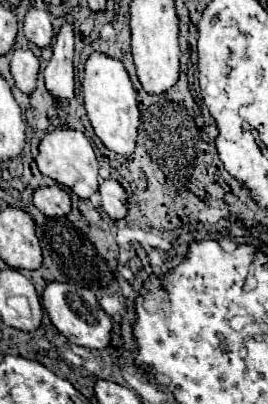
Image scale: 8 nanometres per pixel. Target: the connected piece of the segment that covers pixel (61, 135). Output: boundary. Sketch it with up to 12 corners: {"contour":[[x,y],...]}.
{"contour":[[55,128],[39,142],[41,174],[79,198],[97,192],[91,140]]}

